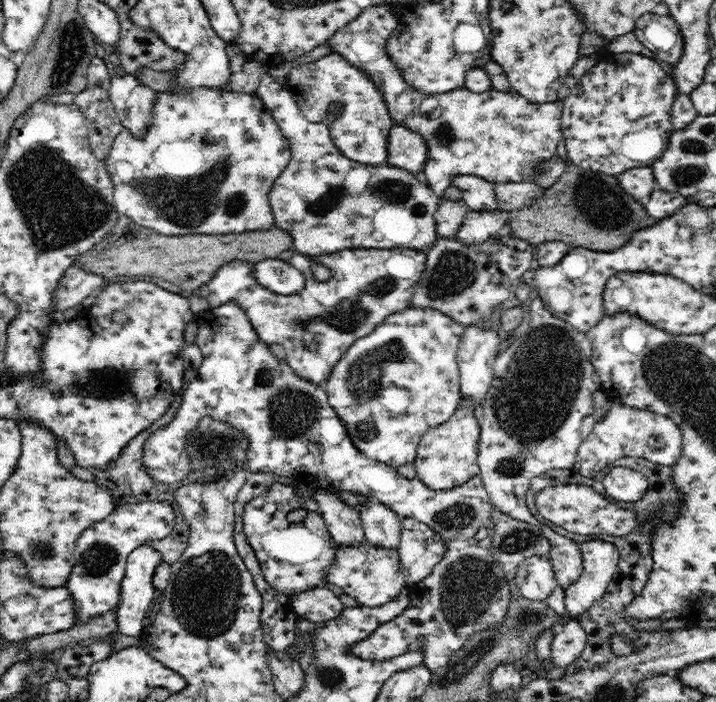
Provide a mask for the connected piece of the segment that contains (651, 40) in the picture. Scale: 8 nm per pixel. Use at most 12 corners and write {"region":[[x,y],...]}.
{"region":[[646,13],[632,32],[674,66],[683,38],[670,15]]}

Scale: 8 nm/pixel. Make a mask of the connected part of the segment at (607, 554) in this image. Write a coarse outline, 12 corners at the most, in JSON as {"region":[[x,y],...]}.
{"region":[[615,544],[578,545],[583,574],[565,590],[566,615],[587,612],[617,572]]}

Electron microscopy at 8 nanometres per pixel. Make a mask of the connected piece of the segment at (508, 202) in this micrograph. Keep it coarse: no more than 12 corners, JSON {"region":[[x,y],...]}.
{"region":[[532,181],[496,182],[496,201],[510,213],[544,194]]}

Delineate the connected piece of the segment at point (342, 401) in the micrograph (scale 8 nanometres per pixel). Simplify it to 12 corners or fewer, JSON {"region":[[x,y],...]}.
{"region":[[408,306],[323,384],[352,444],[398,468],[460,404],[465,326]]}

